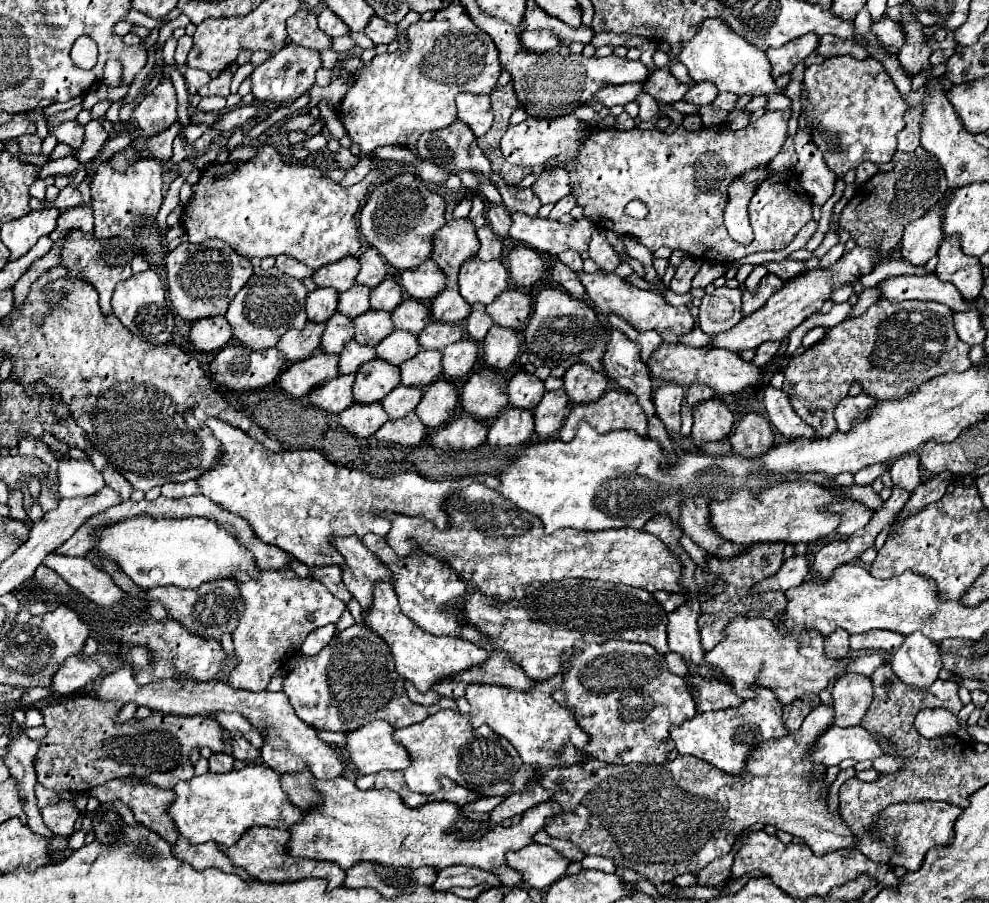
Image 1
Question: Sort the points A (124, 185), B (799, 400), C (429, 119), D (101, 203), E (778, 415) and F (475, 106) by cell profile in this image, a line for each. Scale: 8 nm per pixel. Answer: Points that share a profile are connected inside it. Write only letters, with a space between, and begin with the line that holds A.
A D
B
C
E
F

